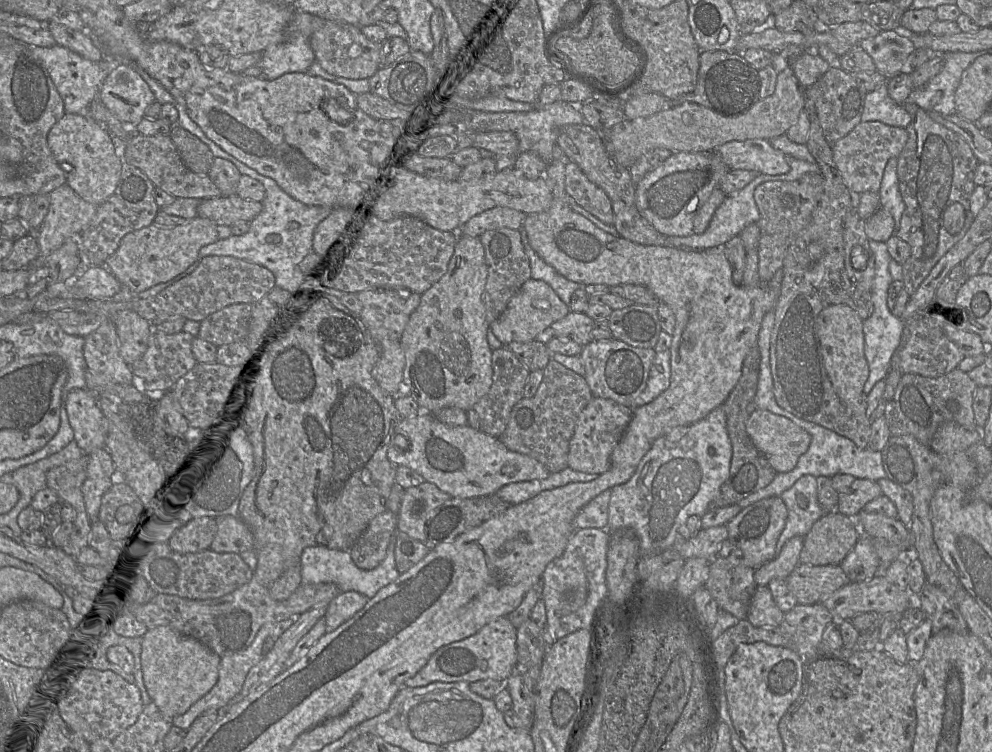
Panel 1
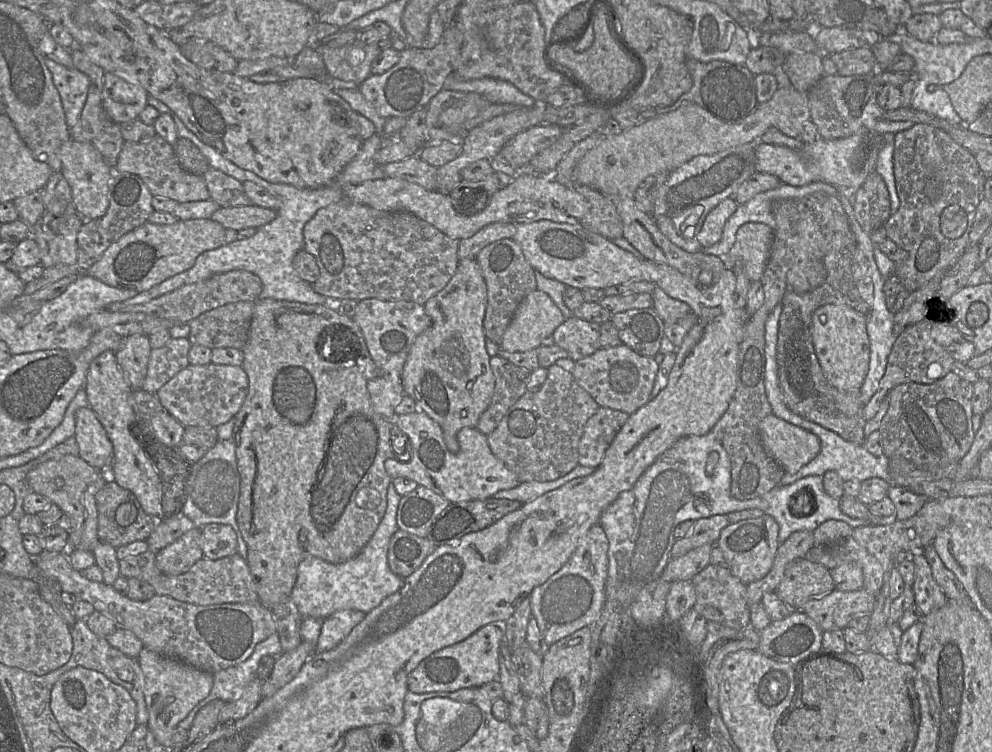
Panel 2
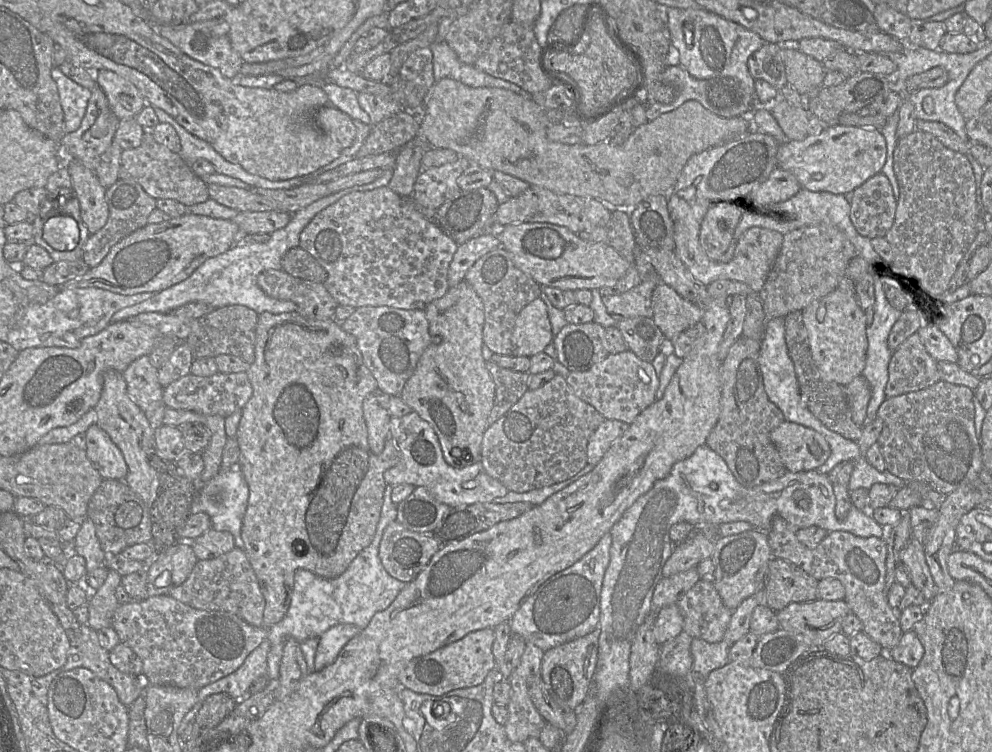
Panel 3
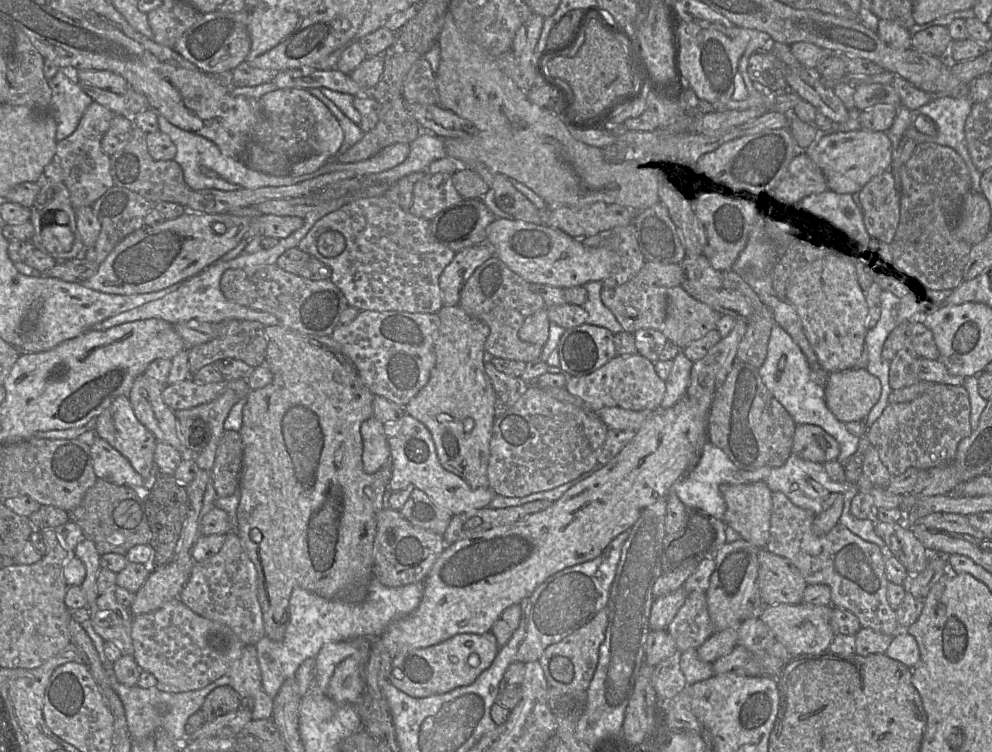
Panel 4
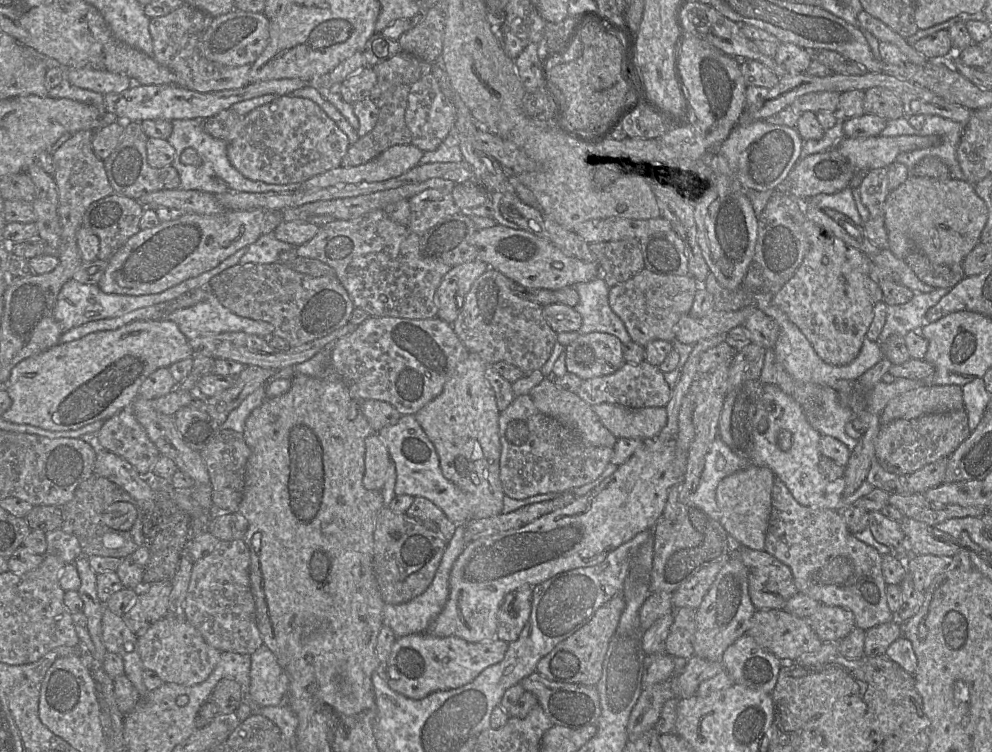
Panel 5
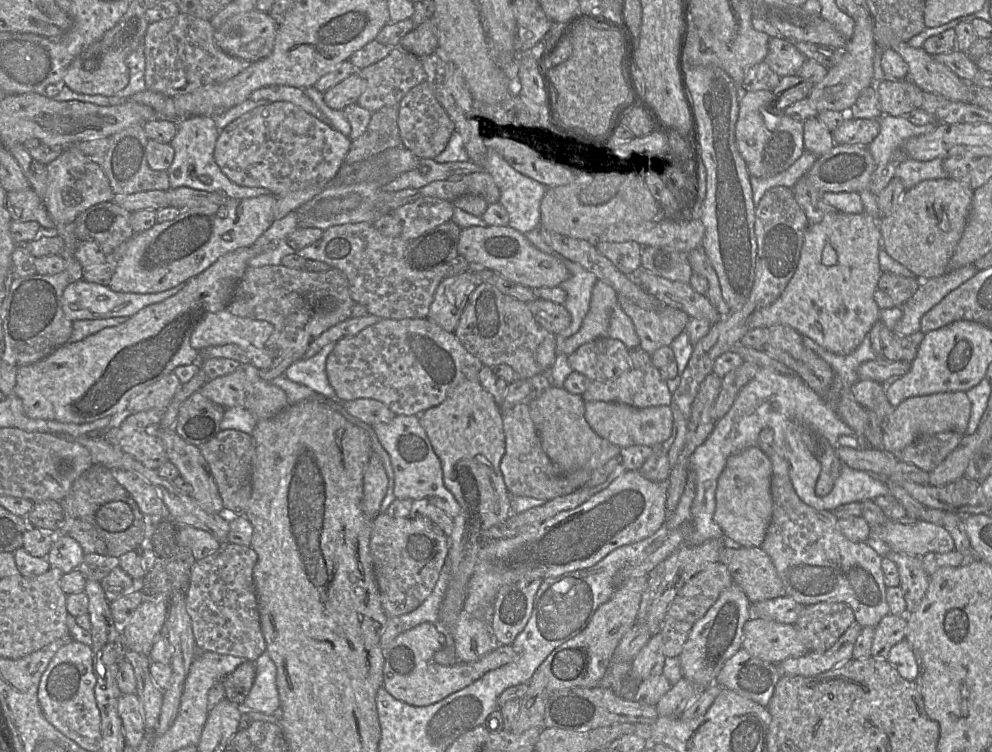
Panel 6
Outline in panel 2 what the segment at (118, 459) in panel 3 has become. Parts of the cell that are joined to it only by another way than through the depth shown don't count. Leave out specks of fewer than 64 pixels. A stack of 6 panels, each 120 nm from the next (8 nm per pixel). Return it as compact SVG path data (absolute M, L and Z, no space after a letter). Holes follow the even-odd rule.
M79 408L75 413L75 434L79 456L99 471L109 470L113 445L93 410Z

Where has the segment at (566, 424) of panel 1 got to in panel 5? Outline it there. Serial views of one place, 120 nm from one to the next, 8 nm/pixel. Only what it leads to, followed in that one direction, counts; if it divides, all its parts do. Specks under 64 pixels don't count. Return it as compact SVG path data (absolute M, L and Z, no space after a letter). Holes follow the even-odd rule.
M529 394L515 396L512 403L499 414L501 454L499 477L506 496L522 500L539 494L563 493L598 479L613 456L613 448L590 446L580 436L556 419L540 412Z

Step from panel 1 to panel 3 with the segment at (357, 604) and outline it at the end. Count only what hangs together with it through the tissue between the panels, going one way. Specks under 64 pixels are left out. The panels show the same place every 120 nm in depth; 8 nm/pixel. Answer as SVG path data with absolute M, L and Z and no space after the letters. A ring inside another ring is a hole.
M341 623L323 633L319 638L319 645L315 656L315 671L320 671L332 664L343 647L360 631L361 629L354 624Z

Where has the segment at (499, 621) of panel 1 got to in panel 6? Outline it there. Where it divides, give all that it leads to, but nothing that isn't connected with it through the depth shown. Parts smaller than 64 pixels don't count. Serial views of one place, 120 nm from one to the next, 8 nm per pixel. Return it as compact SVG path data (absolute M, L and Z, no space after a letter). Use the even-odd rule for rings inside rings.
M424 622L399 634L383 648L383 687L395 699L412 706L428 706L469 686L485 673L511 663L516 652L511 645L497 645L478 661L442 666L434 662L435 652L446 644L446 636L437 624Z

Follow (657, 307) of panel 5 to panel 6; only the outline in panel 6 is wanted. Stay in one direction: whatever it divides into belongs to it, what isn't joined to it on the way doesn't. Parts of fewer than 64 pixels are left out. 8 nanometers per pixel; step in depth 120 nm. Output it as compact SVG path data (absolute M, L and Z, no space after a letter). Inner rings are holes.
M617 295L618 305L631 318L640 339L640 347L652 355L672 341L685 329L690 317L685 312L665 306L659 310L646 310L627 298Z

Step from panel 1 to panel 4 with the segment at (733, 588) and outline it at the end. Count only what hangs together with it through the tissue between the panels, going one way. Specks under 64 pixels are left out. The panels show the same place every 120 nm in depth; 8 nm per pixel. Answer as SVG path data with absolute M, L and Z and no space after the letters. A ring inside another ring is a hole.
M689 593L669 624L667 631L673 638L677 650L684 652L689 648L697 649L714 633L706 593Z

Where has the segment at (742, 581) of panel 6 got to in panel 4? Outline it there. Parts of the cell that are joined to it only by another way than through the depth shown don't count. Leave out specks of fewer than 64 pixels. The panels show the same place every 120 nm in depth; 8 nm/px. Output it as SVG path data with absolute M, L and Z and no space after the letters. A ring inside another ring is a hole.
M759 549L758 564L757 586L764 606L802 603L808 584L790 560Z

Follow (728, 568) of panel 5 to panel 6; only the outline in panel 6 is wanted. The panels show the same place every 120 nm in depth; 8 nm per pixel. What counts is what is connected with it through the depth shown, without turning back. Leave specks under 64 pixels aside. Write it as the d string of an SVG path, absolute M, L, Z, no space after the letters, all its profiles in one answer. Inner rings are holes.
M732 584L723 590L706 614L692 625L678 656L682 677L699 687L713 685L725 662L742 648L743 627L751 617L751 603L739 586Z

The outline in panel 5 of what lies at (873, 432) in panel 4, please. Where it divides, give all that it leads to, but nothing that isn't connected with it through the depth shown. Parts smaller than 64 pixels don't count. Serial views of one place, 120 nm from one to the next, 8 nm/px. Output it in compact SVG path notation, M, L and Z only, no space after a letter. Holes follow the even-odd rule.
M965 408L942 413L929 413L914 419L897 419L880 427L876 442L875 456L881 465L894 466L903 476L909 476L924 466L950 456L971 434Z

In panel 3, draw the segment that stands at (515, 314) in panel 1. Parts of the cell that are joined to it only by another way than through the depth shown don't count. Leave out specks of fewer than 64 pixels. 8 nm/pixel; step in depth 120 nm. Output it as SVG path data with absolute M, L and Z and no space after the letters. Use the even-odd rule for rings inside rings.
M538 297L517 315L512 332L513 354L532 357L553 341L554 335L545 302Z

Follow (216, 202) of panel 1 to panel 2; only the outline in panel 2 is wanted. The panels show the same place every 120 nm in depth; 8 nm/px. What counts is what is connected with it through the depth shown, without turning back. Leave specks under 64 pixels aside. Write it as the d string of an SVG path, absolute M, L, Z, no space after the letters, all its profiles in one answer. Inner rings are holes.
M257 205L220 207L211 219L226 229L259 228L273 221L277 211Z

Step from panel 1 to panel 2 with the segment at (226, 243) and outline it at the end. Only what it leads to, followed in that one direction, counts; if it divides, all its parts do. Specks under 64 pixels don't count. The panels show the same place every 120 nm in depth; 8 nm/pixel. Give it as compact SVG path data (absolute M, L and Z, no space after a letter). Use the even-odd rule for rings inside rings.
M150 94L147 97L148 104L156 108L160 114L167 113L171 115L179 137L192 141L207 157L211 168L220 170L240 182L252 181L265 188L280 200L280 207L277 210L276 218L270 223L256 228L257 231L253 236L242 240L238 239L219 248L201 253L194 265L188 270L166 279L147 291L138 293L136 296L123 301L123 303L126 305L147 303L184 285L206 280L216 274L232 270L247 270L257 275L263 283L263 289L258 296L260 300L272 298L306 304L329 304L329 306L334 307L337 304L336 301L315 292L311 284L300 278L293 268L293 258L299 251L304 249L303 229L305 224L314 217L318 210L342 200L344 186L385 178L382 166L375 162L375 155L383 146L381 136L375 133L363 141L357 155L344 167L333 183L315 189L299 189L289 184L268 182L254 172L240 168L199 139L166 104Z

